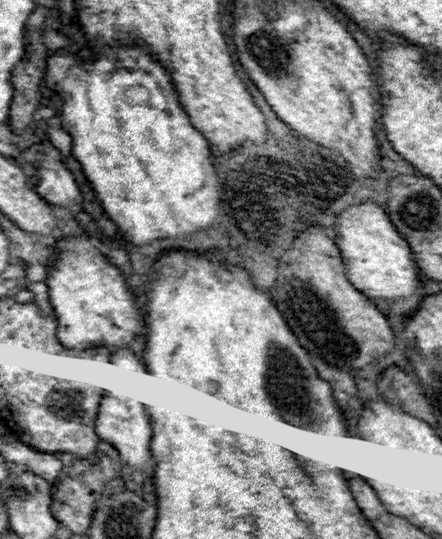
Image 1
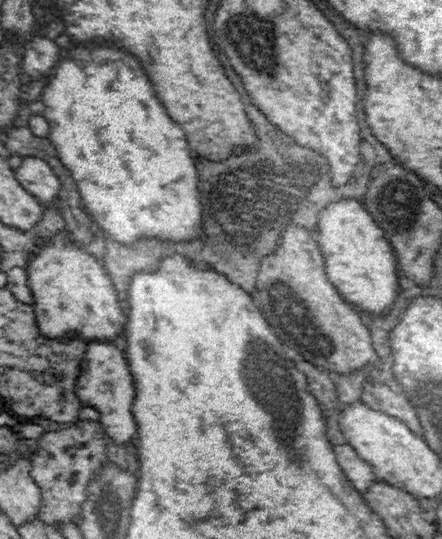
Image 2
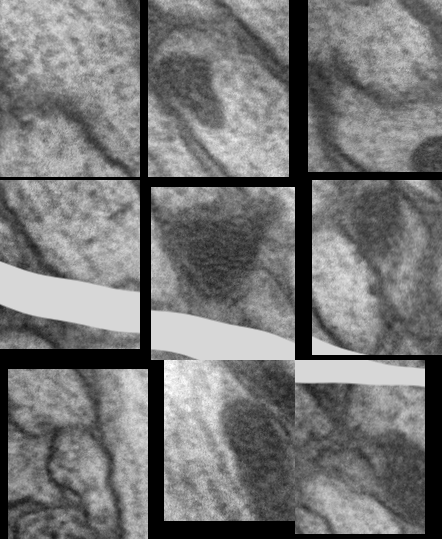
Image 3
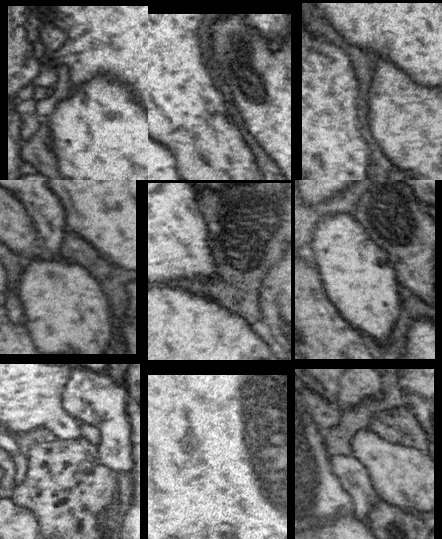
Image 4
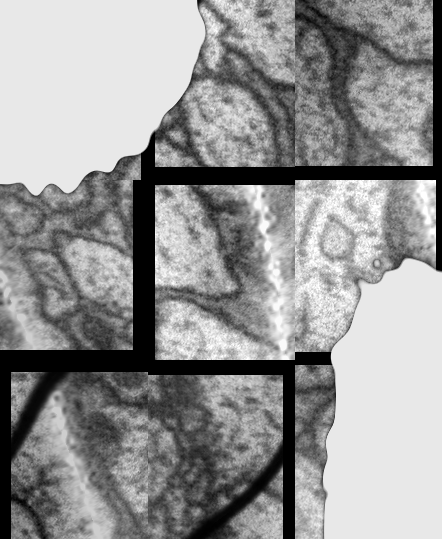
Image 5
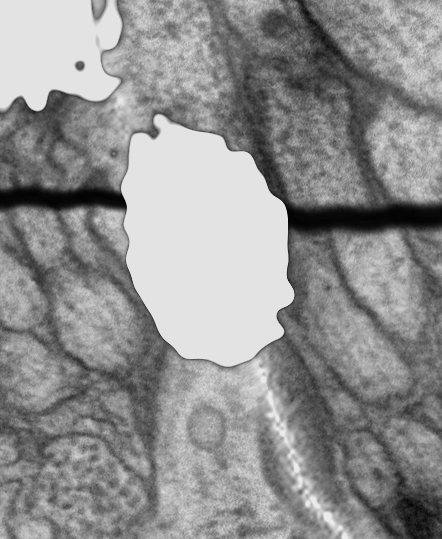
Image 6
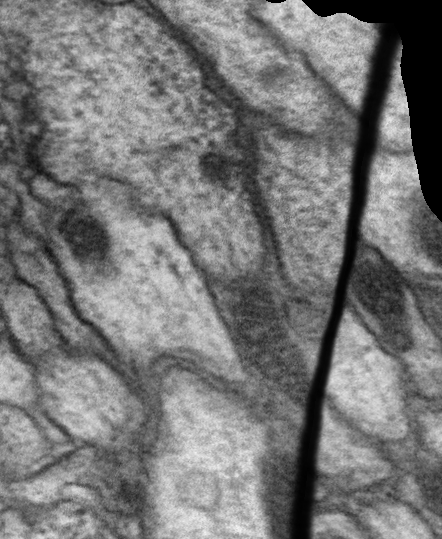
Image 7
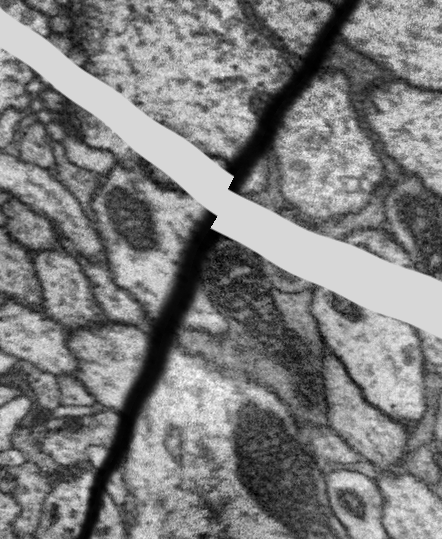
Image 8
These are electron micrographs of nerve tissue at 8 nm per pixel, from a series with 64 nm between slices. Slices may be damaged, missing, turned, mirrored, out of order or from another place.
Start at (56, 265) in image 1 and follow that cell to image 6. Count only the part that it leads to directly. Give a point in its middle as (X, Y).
(96, 321)

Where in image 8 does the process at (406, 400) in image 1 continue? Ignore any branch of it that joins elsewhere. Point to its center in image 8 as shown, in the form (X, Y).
(421, 462)

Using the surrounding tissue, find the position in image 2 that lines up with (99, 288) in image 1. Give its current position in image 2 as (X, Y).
(76, 274)

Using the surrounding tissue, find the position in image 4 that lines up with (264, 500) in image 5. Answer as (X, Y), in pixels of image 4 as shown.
(147, 134)

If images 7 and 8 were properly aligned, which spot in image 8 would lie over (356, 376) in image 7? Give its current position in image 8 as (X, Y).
(368, 339)

